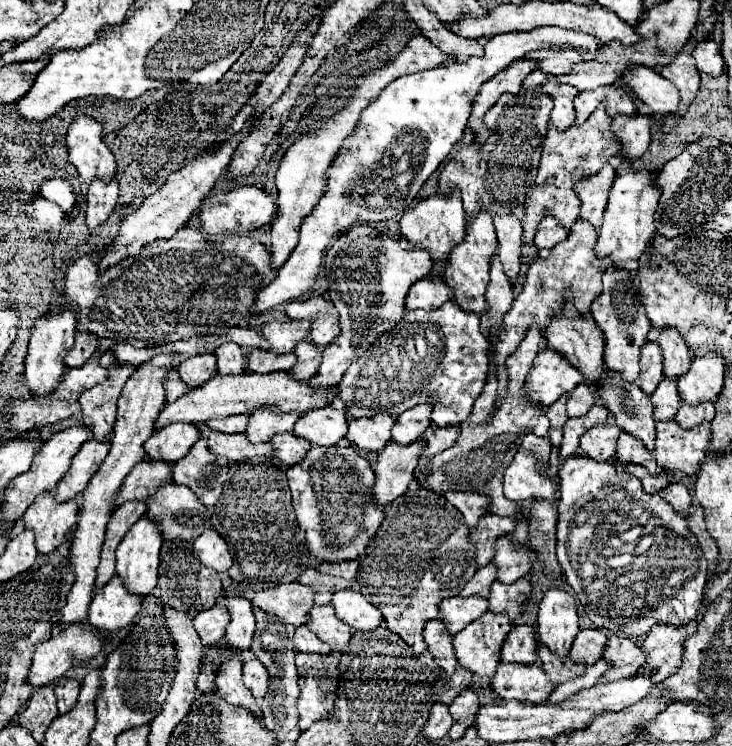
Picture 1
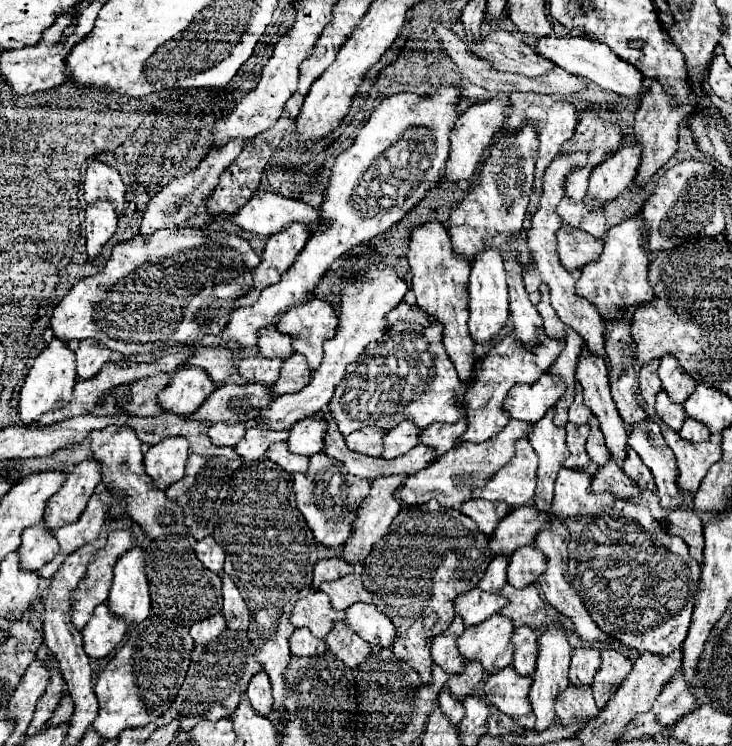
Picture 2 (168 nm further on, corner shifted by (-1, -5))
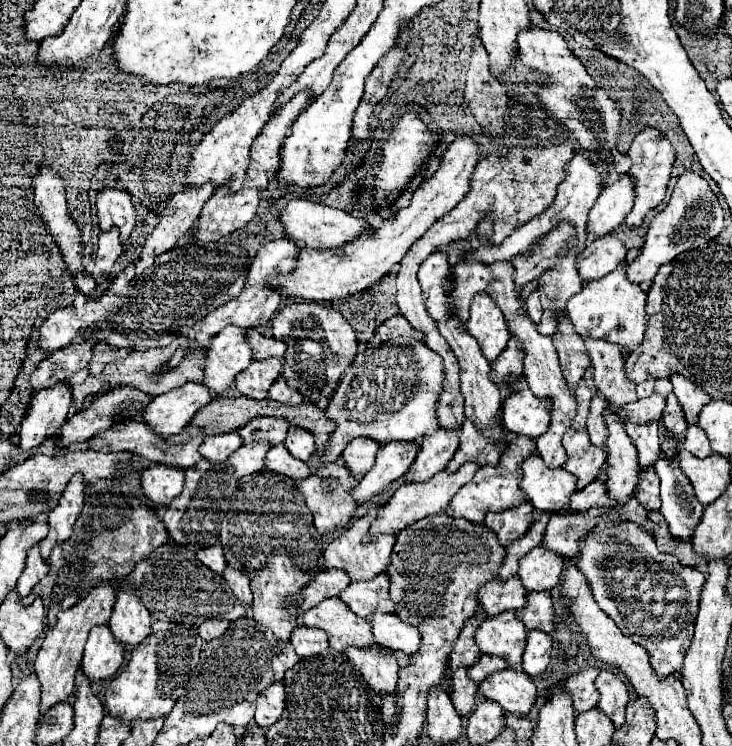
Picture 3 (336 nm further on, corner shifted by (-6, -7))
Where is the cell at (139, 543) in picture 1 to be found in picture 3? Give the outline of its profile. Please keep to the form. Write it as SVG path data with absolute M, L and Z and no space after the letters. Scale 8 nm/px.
M131 587L119 591L113 605L109 629L115 641L125 645L127 651L137 647L151 633L151 615Z

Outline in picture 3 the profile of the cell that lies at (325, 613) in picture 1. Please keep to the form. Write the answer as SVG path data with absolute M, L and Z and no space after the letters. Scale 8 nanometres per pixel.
M349 647L345 653L359 667L364 681L372 690L379 694L395 693L400 667L393 655L379 655L373 649L357 647Z

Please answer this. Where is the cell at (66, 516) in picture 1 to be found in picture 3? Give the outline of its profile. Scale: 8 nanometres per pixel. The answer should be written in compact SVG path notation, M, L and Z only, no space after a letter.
M35 545L29 555L27 555L27 565L17 581L17 593L21 597L27 597L31 593L31 589L49 573L49 565L45 563L45 559L39 555L39 547Z

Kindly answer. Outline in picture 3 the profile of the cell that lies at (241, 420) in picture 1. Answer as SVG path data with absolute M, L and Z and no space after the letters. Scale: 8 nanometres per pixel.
M229 431L223 435L213 435L213 437L205 437L199 453L209 459L211 463L223 463L227 461L227 457L239 449L239 445L243 445L243 439L239 437L237 431Z

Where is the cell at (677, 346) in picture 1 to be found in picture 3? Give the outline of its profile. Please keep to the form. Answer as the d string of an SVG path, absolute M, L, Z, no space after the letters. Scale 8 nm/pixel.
M671 375L671 383L673 383L673 393L677 395L681 407L683 407L683 413L685 413L685 419L689 425L697 423L697 415L699 411L703 409L703 405L707 401L711 401L711 397L699 389L697 385L693 385L691 381L683 379L681 375Z

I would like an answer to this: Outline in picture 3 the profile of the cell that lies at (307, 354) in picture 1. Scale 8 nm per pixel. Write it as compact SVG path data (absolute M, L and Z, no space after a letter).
M277 379L271 389L269 389L269 399L275 399L279 403L287 403L287 405L295 405L295 403L301 403L303 401L303 395L297 393L295 389L291 389L285 379Z

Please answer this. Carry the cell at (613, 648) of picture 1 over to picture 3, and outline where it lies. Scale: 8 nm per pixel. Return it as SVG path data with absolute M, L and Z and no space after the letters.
M601 671L595 679L595 687L601 695L597 709L613 721L615 729L619 729L625 723L625 707L629 703L629 689L625 681L613 671Z

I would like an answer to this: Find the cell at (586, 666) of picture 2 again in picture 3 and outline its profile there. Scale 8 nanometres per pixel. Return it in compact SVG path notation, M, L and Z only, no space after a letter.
M585 669L579 675L573 675L565 681L567 691L571 691L575 715L589 711L591 707L597 707L599 703L599 691L595 689L595 677L599 675L599 669Z

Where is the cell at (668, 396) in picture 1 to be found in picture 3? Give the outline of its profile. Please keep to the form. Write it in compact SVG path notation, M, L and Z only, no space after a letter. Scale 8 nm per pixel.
M667 395L667 405L663 409L663 417L661 417L661 423L665 425L667 431L675 433L679 439L683 439L685 431L687 431L687 421L685 421L685 415L683 415L683 409L679 407L679 401L675 399L675 395Z

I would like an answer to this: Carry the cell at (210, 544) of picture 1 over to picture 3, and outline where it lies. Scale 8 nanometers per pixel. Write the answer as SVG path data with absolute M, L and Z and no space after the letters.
M213 545L213 547L205 547L205 549L199 549L197 551L197 559L209 567L211 571L215 573L221 573L225 569L225 557L223 557L223 549L219 545Z

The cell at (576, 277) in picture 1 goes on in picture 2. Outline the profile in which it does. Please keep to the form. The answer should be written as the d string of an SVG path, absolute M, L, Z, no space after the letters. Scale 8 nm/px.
M538 329L538 339L540 339L540 343L534 349L526 349L526 345L518 345L514 331L510 331L500 341L496 341L492 345L492 349L480 359L480 371L476 371L476 379L466 393L468 429L460 437L460 441L482 443L506 427L506 423L510 419L510 415L504 409L508 391L514 385L536 381L542 373L546 373L546 369L556 361L558 353L562 351L562 341L550 341L550 337L546 337L544 329Z

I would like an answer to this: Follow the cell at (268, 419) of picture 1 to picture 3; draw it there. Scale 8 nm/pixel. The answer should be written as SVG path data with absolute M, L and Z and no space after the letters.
M247 443L241 445L231 457L229 457L229 465L235 471L235 477L241 479L245 475L253 475L259 473L263 469L263 457L269 449L269 443Z

